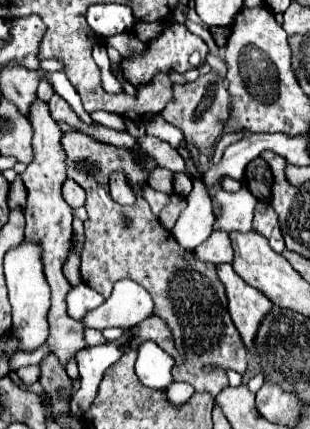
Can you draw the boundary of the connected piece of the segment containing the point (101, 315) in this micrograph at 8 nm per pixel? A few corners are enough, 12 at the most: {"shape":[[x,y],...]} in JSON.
{"shape":[[117,281],[111,297],[81,319],[83,329],[131,329],[153,303],[135,281]]}

